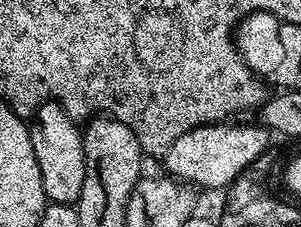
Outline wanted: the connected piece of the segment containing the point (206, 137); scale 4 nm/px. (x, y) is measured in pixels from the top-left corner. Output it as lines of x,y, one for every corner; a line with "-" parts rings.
231,124
198,126
185,132
185,136
173,140
165,155
166,173
195,188
208,186
209,189
215,190
218,186
230,187
238,174
248,168
249,164
253,164
268,149
266,146
269,134
259,124
256,126
227,125

